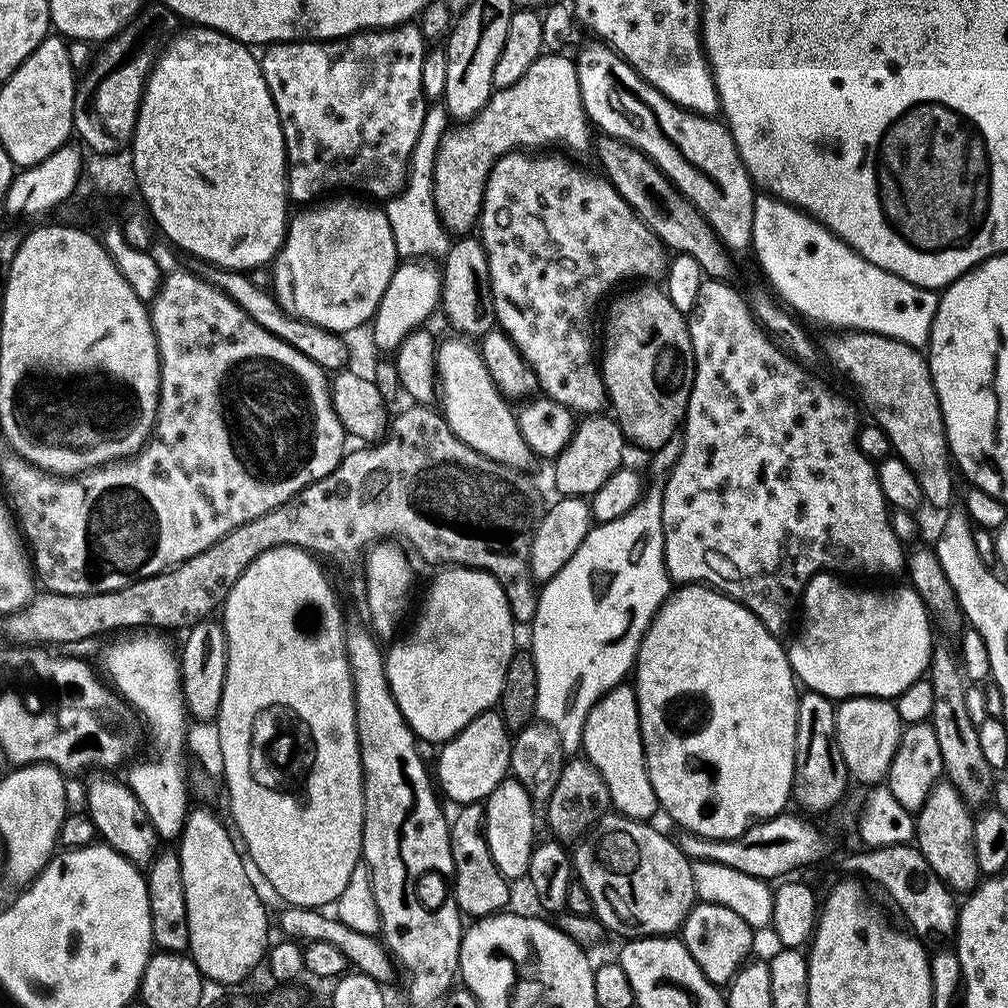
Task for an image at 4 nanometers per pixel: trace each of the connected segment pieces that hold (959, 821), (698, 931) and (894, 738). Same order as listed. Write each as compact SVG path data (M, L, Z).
M949 782L933 786L920 811L915 813L915 847L930 862L936 875L948 885L953 893L968 894L981 883L982 873L978 866L978 854L974 846L974 812L964 801L964 796Z
M703 902L693 904L690 914L680 927L678 936L684 941L686 950L690 950L690 958L698 962L702 974L706 974L710 983L717 986L727 985L739 968L743 968L749 957L753 955L753 928L742 922L742 918L734 914L734 910L721 904Z
M853 696L836 704L836 733L853 781L876 786L887 781L890 762L900 745L902 721L895 703L878 696Z

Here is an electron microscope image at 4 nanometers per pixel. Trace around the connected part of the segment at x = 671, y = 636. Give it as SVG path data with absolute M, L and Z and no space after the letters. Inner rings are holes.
M686 584L677 587L675 591L669 595L668 599L660 605L656 611L656 616L652 620L652 625L644 632L644 637L640 643L640 649L636 655L636 663L634 665L634 687L636 690L636 701L638 702L638 718L640 719L640 741L644 747L644 764L648 768L648 777L650 778L650 786L654 786L654 794L656 795L656 803L661 809L668 811L668 816L676 824L681 824L679 827L686 832L693 832L699 836L705 836L711 840L733 840L738 838L752 824L759 824L761 820L769 820L772 816L779 816L785 811L784 808L793 799L794 793L792 784L796 780L796 727L798 726L798 706L800 705L800 696L798 689L798 681L795 674L792 673L792 667L788 661L788 649L782 643L781 637L777 633L771 632L767 626L754 615L745 604L740 604L733 600L731 596L726 596L722 592L716 591L714 588L709 588L702 584Z

